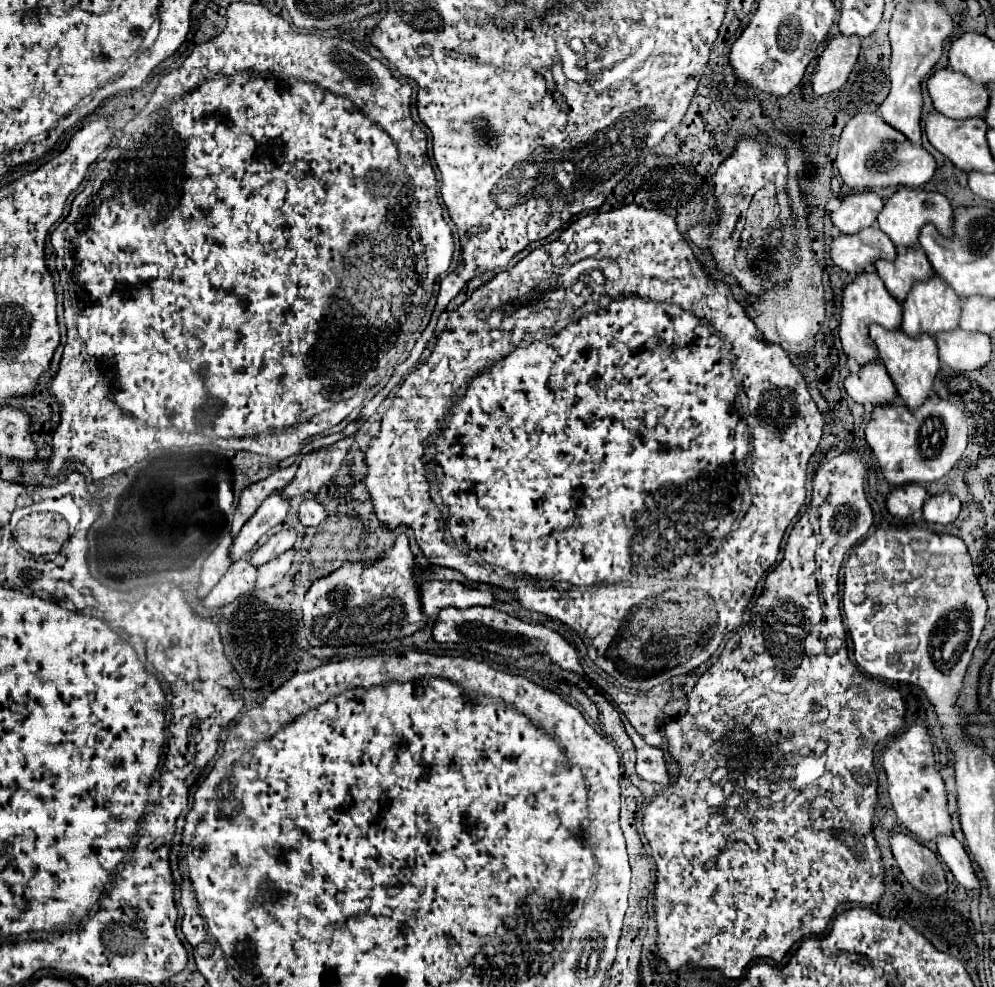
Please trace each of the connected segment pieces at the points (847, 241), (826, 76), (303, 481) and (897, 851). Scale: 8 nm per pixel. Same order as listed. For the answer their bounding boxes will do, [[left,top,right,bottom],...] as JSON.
[[830,224,896,274],[810,36,860,96],[282,438,352,500],[890,834,948,896]]

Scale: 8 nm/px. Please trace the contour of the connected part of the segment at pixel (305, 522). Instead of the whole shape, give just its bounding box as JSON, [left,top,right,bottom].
[298,500,326,526]

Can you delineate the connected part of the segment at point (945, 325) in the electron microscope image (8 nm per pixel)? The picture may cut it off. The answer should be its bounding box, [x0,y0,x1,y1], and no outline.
[902,274,962,336]

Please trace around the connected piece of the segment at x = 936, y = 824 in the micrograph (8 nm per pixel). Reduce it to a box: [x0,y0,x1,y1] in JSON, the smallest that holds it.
[882,722,952,842]

